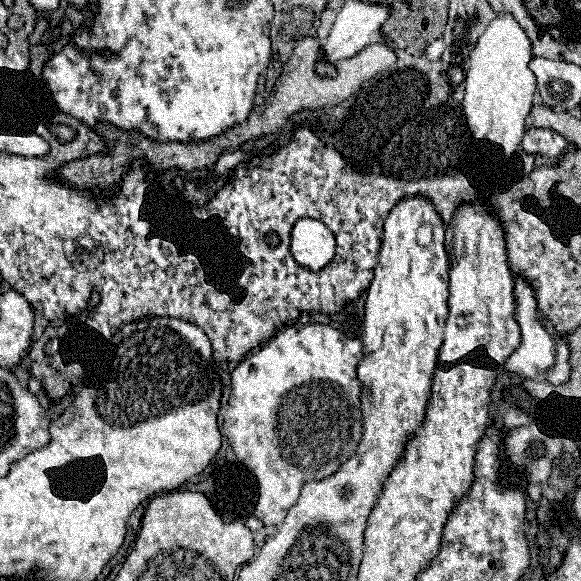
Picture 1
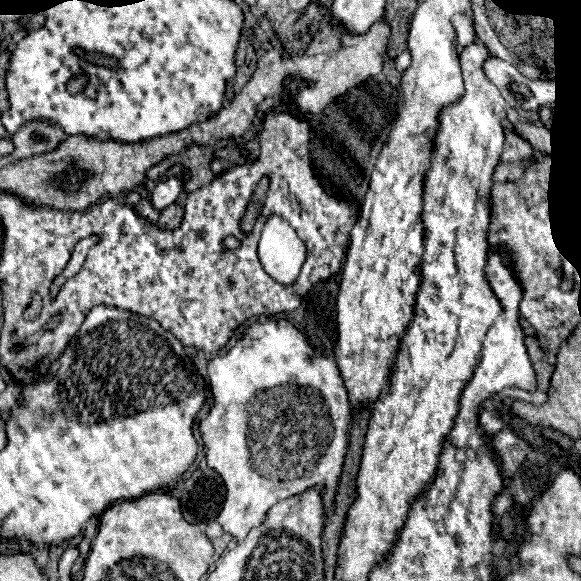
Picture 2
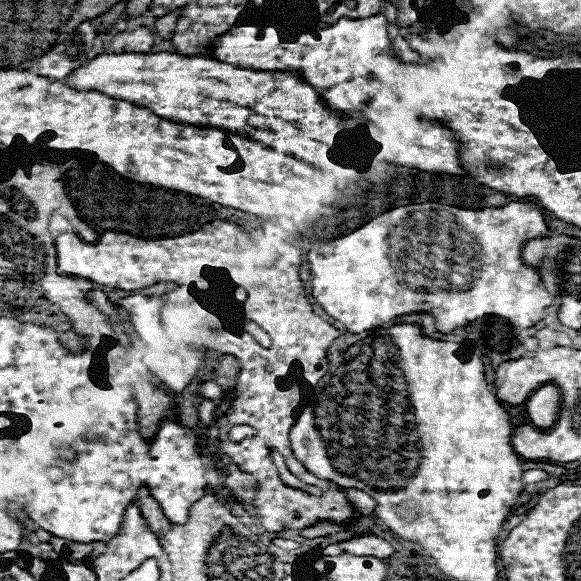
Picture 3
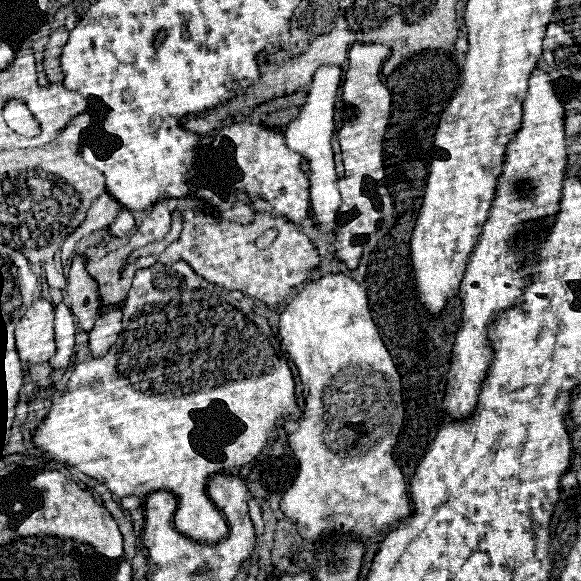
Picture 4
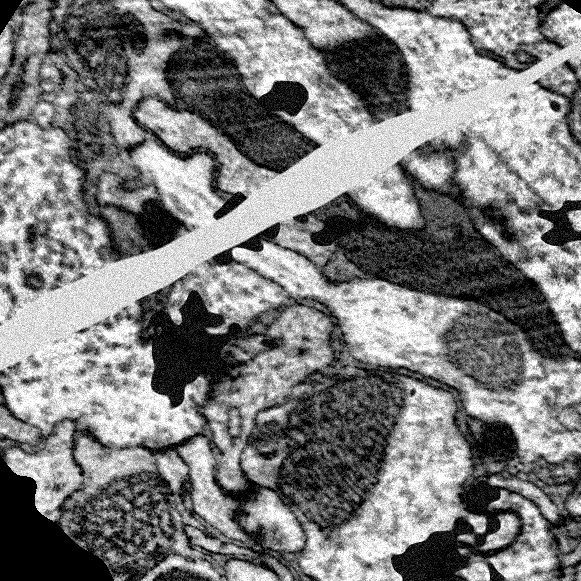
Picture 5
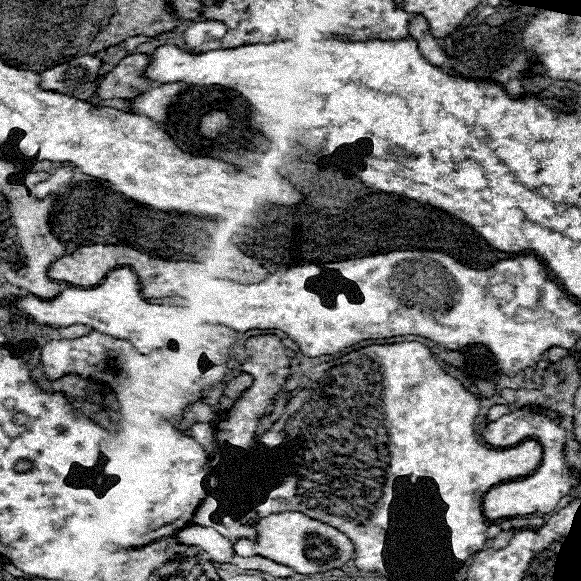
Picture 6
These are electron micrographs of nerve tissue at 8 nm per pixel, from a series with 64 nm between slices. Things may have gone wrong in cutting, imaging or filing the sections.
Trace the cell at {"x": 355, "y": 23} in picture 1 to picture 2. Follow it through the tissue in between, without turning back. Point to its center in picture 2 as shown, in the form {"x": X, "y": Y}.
{"x": 358, "y": 7}

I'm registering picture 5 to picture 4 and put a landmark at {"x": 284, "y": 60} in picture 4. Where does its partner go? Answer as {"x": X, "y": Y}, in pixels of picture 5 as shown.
{"x": 117, "y": 187}

